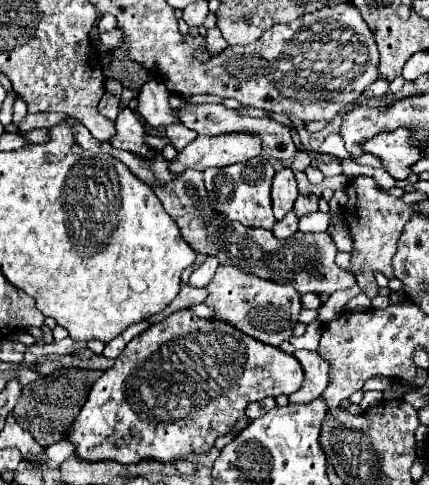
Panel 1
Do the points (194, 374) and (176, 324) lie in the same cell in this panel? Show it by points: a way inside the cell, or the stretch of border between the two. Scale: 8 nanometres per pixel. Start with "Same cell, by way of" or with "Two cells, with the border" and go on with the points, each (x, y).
Same cell, by way of (179, 350)

